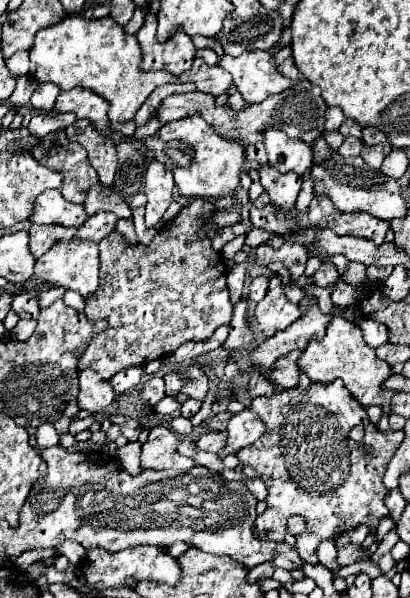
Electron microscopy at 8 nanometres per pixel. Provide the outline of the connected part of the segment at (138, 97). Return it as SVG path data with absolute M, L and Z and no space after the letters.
M66 16L56 26L48 26L34 36L34 46L30 50L30 76L38 82L52 82L60 90L72 90L76 86L88 88L108 102L108 118L112 124L130 122L136 110L146 102L150 92L160 84L198 84L196 90L208 92L212 96L224 94L232 78L220 66L210 66L202 58L194 58L190 72L180 76L168 72L142 72L142 54L136 36L126 34L120 24L110 16L100 20L86 20L84 16Z

